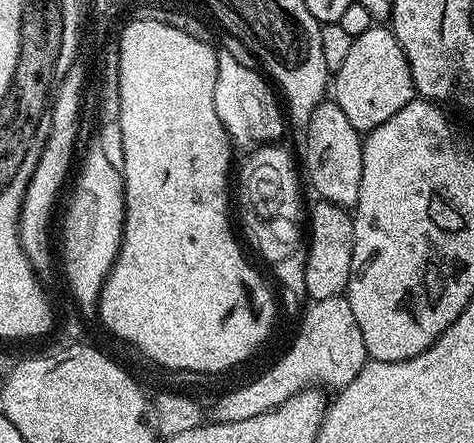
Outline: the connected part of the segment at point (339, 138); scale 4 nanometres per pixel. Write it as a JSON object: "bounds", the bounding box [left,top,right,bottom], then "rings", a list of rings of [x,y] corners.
{"bounds":[301,98,363,210],"rings":[[[329,98],[324,99],[324,101],[317,106],[317,109],[314,110],[313,114],[310,115],[310,121],[307,125],[305,125],[305,132],[307,132],[307,145],[303,148],[303,162],[301,158],[301,164],[303,168],[304,166],[307,167],[307,176],[305,172],[306,183],[308,180],[308,182],[315,187],[315,192],[317,194],[316,197],[318,197],[319,200],[328,200],[330,204],[336,204],[337,206],[341,206],[342,208],[346,208],[348,210],[354,209],[357,198],[361,194],[361,158],[363,157],[363,136],[356,130],[356,128],[354,128],[354,126],[350,124],[349,118],[342,113],[341,108]]]}

